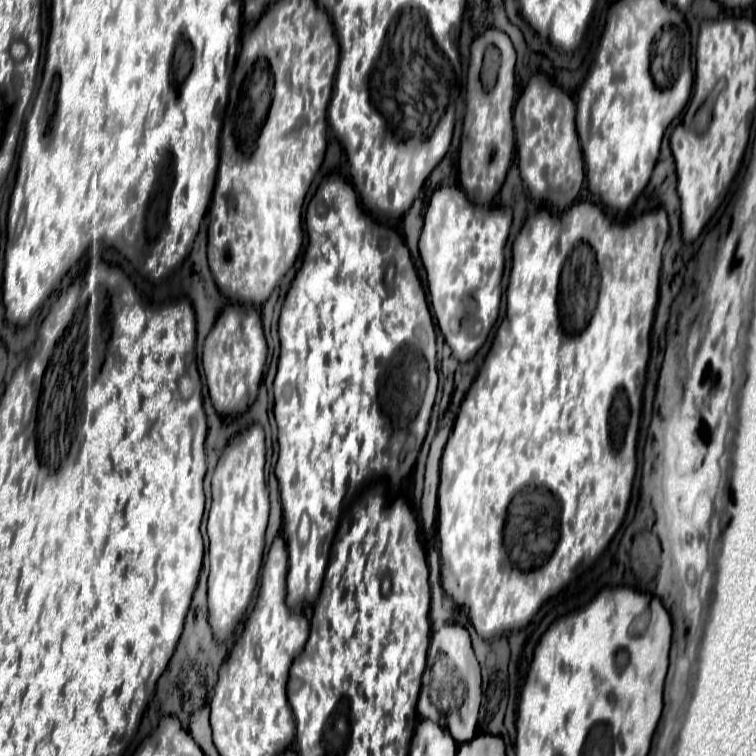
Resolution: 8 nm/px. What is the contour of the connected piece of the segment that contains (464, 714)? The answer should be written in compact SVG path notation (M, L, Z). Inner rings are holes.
M445 622L441 626L433 626L431 644L427 652L427 668L423 672L421 694L417 704L419 716L433 718L439 722L445 714L447 728L451 730L457 744L461 744L465 740L471 740L471 736L477 730L481 694L483 694L483 682L467 630L457 622Z

